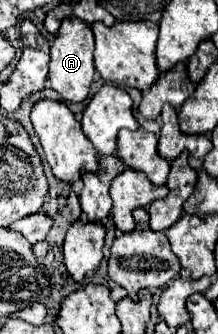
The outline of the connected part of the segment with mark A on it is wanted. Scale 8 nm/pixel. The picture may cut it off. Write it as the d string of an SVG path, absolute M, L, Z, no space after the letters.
M66 18L62 20L60 30L56 32L52 50L50 50L50 62L48 62L48 78L50 78L50 86L68 102L82 102L86 100L88 92L90 92L90 84L94 80L94 36L92 30L86 22L78 20L78 18Z

